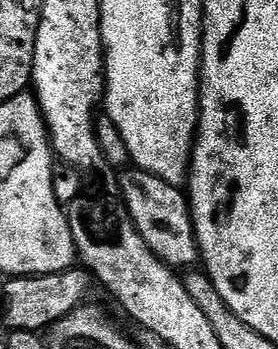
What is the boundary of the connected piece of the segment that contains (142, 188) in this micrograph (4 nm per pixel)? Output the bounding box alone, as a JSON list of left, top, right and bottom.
[118,168,200,268]

